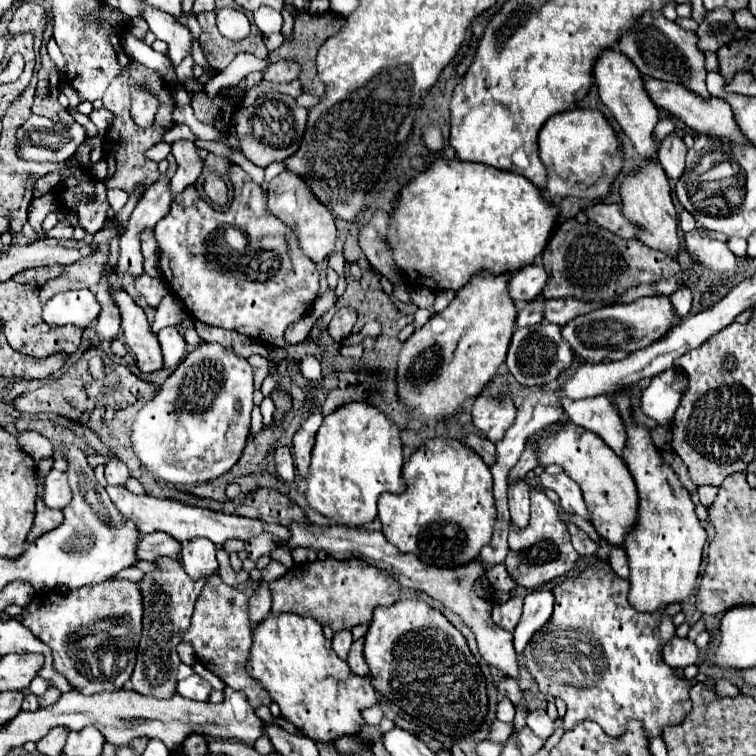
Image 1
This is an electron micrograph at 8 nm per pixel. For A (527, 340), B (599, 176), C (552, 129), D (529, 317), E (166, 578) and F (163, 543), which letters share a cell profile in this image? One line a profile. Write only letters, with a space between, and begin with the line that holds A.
A
B C
D
E
F

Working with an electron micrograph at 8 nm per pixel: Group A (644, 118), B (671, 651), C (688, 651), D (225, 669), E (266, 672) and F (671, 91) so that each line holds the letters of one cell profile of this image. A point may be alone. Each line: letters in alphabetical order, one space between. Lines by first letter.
A
B C
D
E
F

